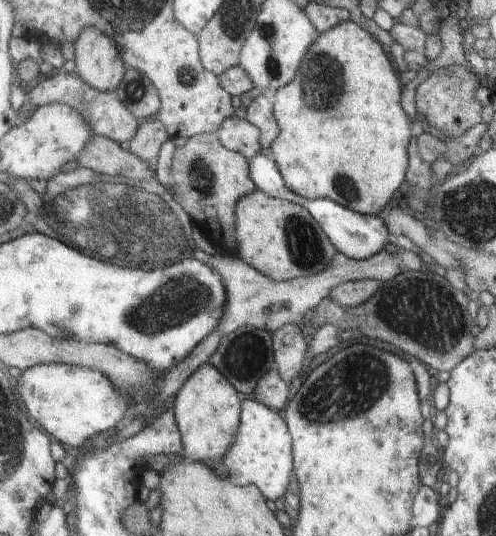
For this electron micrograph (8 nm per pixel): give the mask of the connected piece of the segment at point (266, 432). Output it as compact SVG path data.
M245 399L240 413L240 428L233 447L223 459L229 479L239 486L255 485L264 497L275 501L286 495L293 481L295 457L291 457L291 431L281 415L263 402Z

